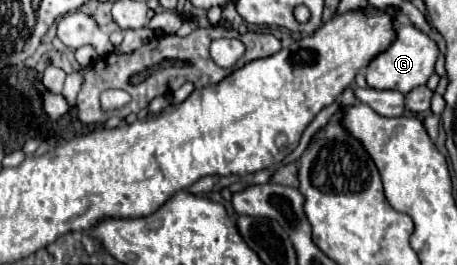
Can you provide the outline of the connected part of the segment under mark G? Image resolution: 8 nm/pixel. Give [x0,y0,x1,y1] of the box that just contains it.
[365,21,439,93]

